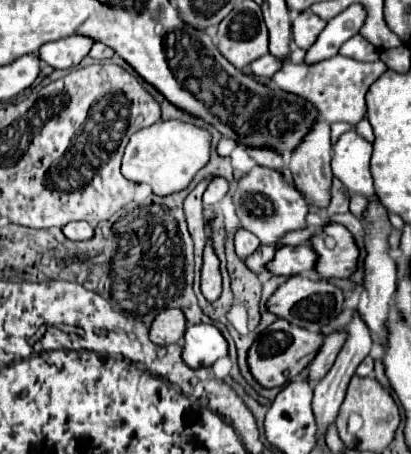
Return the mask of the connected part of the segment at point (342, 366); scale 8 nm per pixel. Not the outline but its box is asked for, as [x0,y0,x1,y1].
[313,314,371,438]

